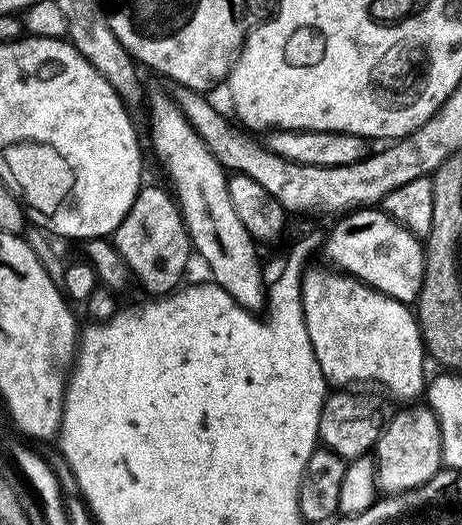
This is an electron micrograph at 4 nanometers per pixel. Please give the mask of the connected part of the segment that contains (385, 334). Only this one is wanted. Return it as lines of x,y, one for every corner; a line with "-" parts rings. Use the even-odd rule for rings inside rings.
310,267
301,278
303,310
307,322
307,334
319,358
326,381
333,386
349,386
352,380
378,380
397,396
417,396
426,391
425,360
427,353
421,341
421,327
417,325
414,309
400,300
391,298
370,284
364,284
356,276
340,271
328,272
325,268

